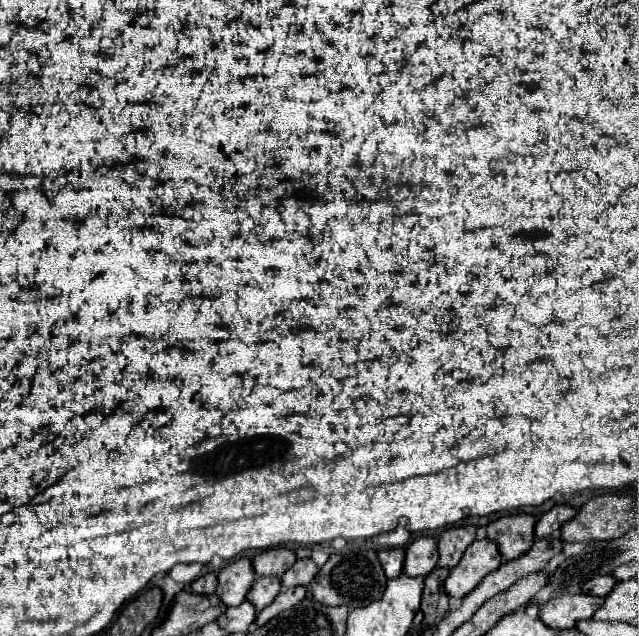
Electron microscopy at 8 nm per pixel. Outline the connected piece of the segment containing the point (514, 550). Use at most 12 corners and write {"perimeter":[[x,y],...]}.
{"perimeter":[[506,515],[488,523],[504,559],[534,543],[536,517]]}

